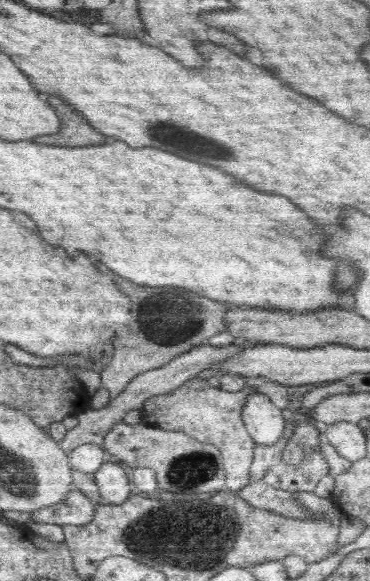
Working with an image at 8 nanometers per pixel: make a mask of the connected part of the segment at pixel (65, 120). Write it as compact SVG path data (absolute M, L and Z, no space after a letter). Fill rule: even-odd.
M49 98L49 104L58 113L59 132L49 136L37 136L37 138L33 138L33 142L65 147L97 146L107 142L107 136L91 126L88 120L77 114L65 100Z

